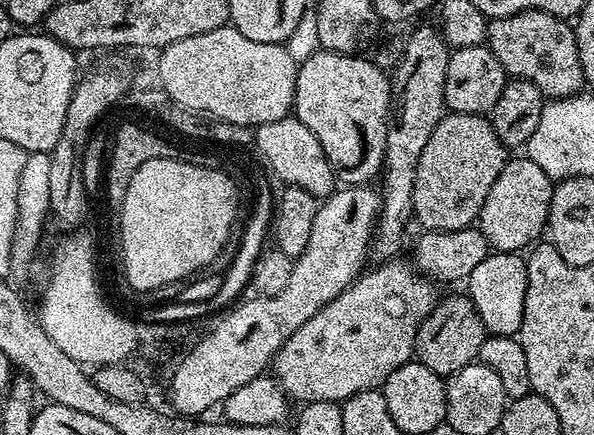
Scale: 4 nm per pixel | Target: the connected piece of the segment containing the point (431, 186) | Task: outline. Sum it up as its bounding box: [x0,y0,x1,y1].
[413,113,507,230]

